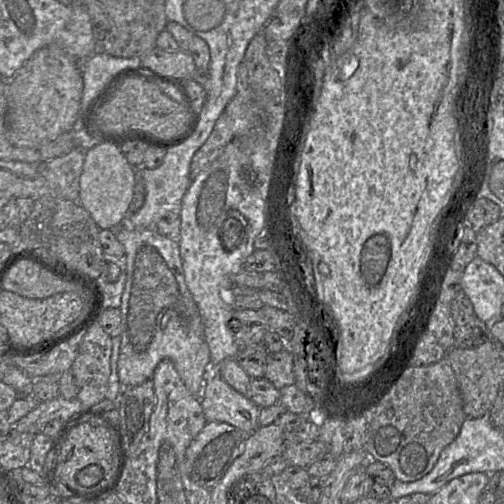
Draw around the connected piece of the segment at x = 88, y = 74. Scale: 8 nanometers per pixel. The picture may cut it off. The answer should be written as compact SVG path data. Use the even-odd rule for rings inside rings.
M96 52L86 60L78 62L83 78L80 116L113 74L125 67L141 64L140 57L116 57L102 52Z

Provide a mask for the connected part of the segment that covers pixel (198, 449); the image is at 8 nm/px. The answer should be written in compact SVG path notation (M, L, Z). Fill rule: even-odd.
M207 422L186 450L185 474L199 486L211 490L242 453L245 439L245 433L228 423Z

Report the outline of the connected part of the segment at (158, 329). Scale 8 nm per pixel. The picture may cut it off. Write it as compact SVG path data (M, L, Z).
M120 224L111 230L125 249L126 283L120 306L121 345L117 364L121 385L129 388L152 379L158 363L168 358L173 362L189 392L200 399L206 377L211 373L210 351L198 307L185 283L179 243L162 236L154 228Z

